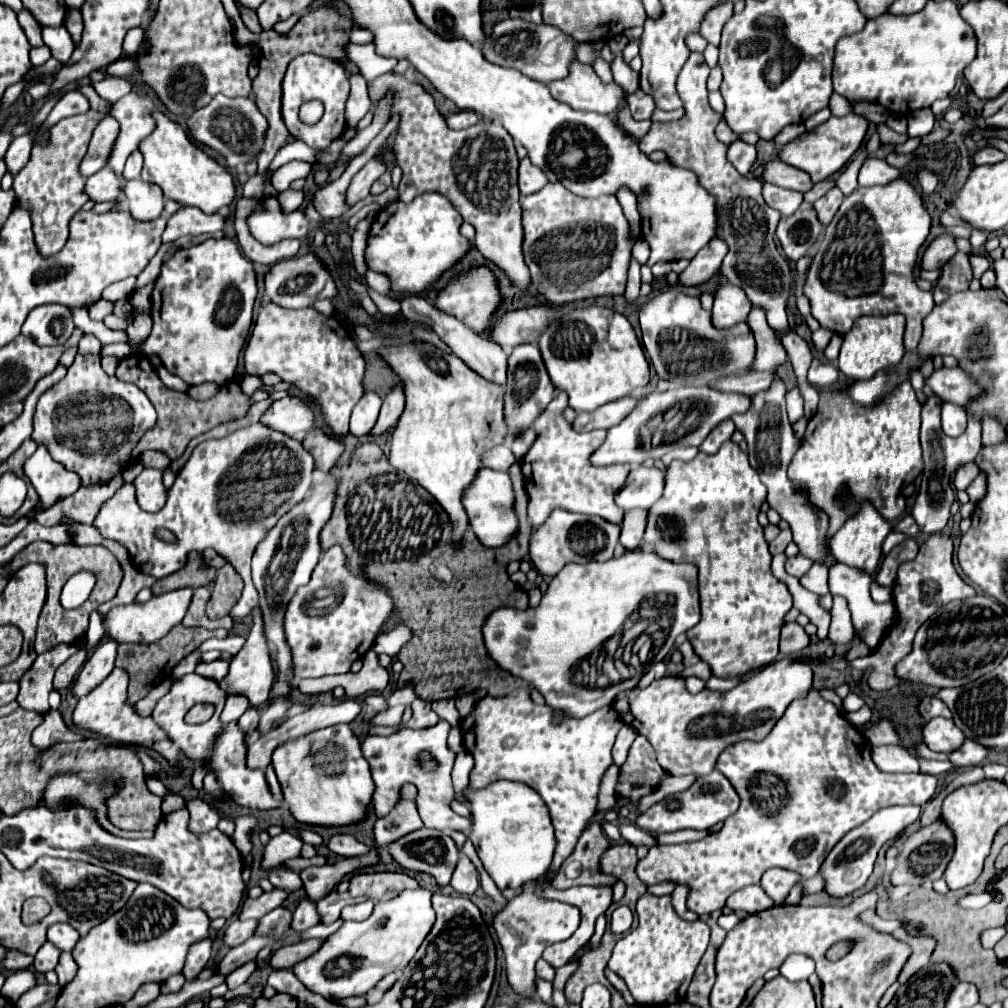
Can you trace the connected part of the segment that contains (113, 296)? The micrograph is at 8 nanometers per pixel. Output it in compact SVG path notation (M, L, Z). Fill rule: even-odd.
M128 277L123 281L113 283L109 285L109 287L105 288L102 293L102 298L110 302L126 298L128 295L130 296L132 294L135 282L136 277Z

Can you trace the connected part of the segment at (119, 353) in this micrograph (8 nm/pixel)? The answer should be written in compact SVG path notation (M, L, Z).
M111 343L111 345L102 346L101 357L114 355L119 359L127 358L131 355L129 343Z

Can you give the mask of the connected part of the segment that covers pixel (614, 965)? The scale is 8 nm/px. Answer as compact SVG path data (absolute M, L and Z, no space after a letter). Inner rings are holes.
M641 895L637 903L637 929L619 939L609 959L609 969L617 973L637 1003L643 1005L671 1005L685 999L687 985L693 977L701 955L709 943L709 927L703 921L683 921L671 907L671 899ZM687 927L687 931L685 931Z

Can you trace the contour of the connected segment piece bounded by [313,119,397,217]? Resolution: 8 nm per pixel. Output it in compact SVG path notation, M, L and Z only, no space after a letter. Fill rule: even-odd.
M391 119L391 123L387 123L383 127L383 131L369 143L369 147L365 149L365 153L361 153L357 159L351 159L351 163L347 165L347 169L343 171L343 175L339 179L321 185L315 191L315 195L313 195L313 207L317 209L319 215L323 215L323 217L341 217L349 209L345 205L345 191L347 191L347 185L349 185L351 177L375 155L377 147L381 143L385 143L393 135L395 127L397 127L397 121Z

